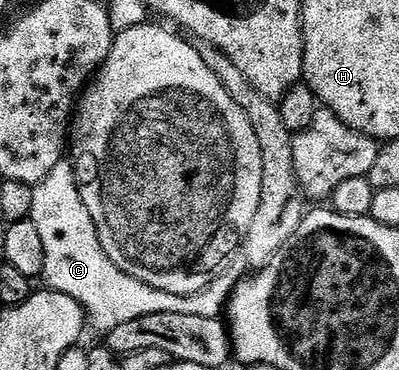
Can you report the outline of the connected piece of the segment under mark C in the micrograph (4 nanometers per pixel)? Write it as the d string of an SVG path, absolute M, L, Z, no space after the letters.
M62 158L55 166L55 170L51 170L51 174L47 174L47 178L43 178L35 185L29 219L35 222L35 227L43 237L43 254L45 255L43 280L49 283L46 285L52 291L67 294L71 298L75 298L75 302L84 306L87 324L92 331L94 328L101 334L107 334L111 330L115 330L115 326L123 326L123 322L132 322L135 318L143 318L143 314L199 314L200 316L220 317L226 311L226 293L206 290L190 296L176 296L155 290L151 286L139 282L139 278L131 278L131 274L119 270L119 266L115 266L115 262L111 262L111 258L107 258L107 254L99 242L95 222L87 210L87 206L83 206L83 198L77 189L72 159Z

